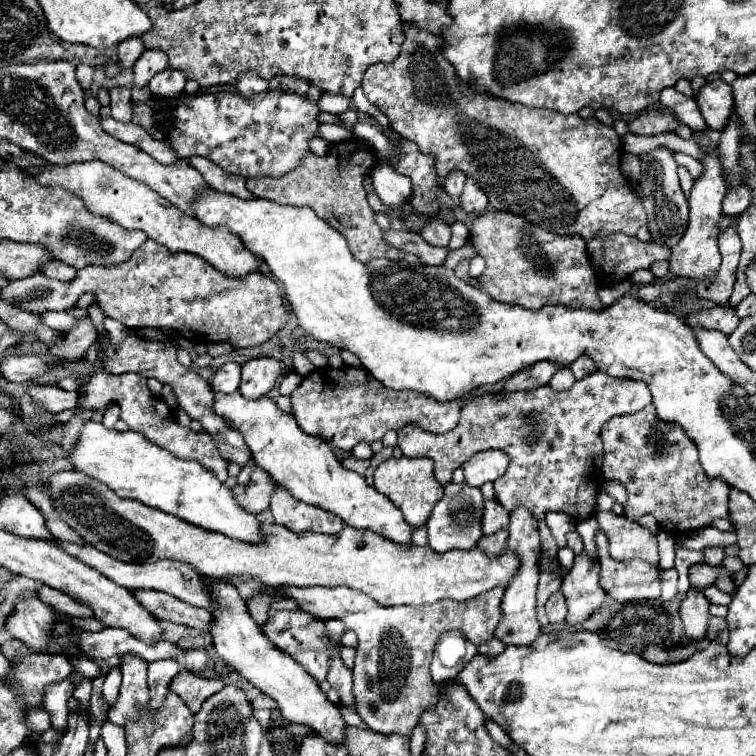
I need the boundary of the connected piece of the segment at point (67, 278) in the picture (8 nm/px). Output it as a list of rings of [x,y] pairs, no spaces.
[[[54,260],[54,262],[50,262],[42,268],[42,274],[46,274],[48,278],[56,278],[60,282],[72,282],[76,278],[78,270],[74,266],[68,266],[68,264],[60,262],[60,260]]]

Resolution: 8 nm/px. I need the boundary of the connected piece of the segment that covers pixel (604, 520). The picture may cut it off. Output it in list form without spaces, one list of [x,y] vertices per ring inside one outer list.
[[[598,512],[596,520],[608,538],[610,556],[614,560],[644,560],[650,562],[650,566],[658,566],[658,544],[650,530],[614,512]]]

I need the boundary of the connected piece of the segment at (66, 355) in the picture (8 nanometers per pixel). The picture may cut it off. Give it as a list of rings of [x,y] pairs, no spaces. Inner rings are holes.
[[[86,316],[86,318],[80,318],[78,320],[78,326],[74,330],[70,330],[64,340],[56,346],[50,346],[50,354],[58,360],[76,360],[76,358],[82,358],[86,348],[96,340],[96,328],[92,324],[92,320]]]

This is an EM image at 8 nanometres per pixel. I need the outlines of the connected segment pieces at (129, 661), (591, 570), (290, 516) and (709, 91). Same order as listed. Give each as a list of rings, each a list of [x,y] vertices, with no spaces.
[[[122,654],[122,688],[116,704],[108,710],[108,720],[124,726],[126,718],[136,718],[136,710],[144,706],[148,698],[148,684],[146,684],[146,668],[148,662],[136,654]]]
[[[586,552],[576,556],[572,570],[564,576],[562,594],[568,604],[566,622],[572,628],[580,628],[580,624],[606,600],[606,594],[598,584],[598,562],[592,562]]]
[[[274,484],[274,492],[270,498],[270,512],[276,524],[288,526],[294,532],[320,532],[320,534],[338,534],[344,526],[342,518],[320,510],[318,506],[304,504],[296,500],[284,486]]]
[[[722,80],[704,84],[702,90],[698,90],[696,102],[698,102],[698,108],[700,108],[702,118],[706,120],[708,128],[722,130],[722,126],[726,124],[726,118],[730,116],[732,106],[734,106],[732,86],[724,84]]]

